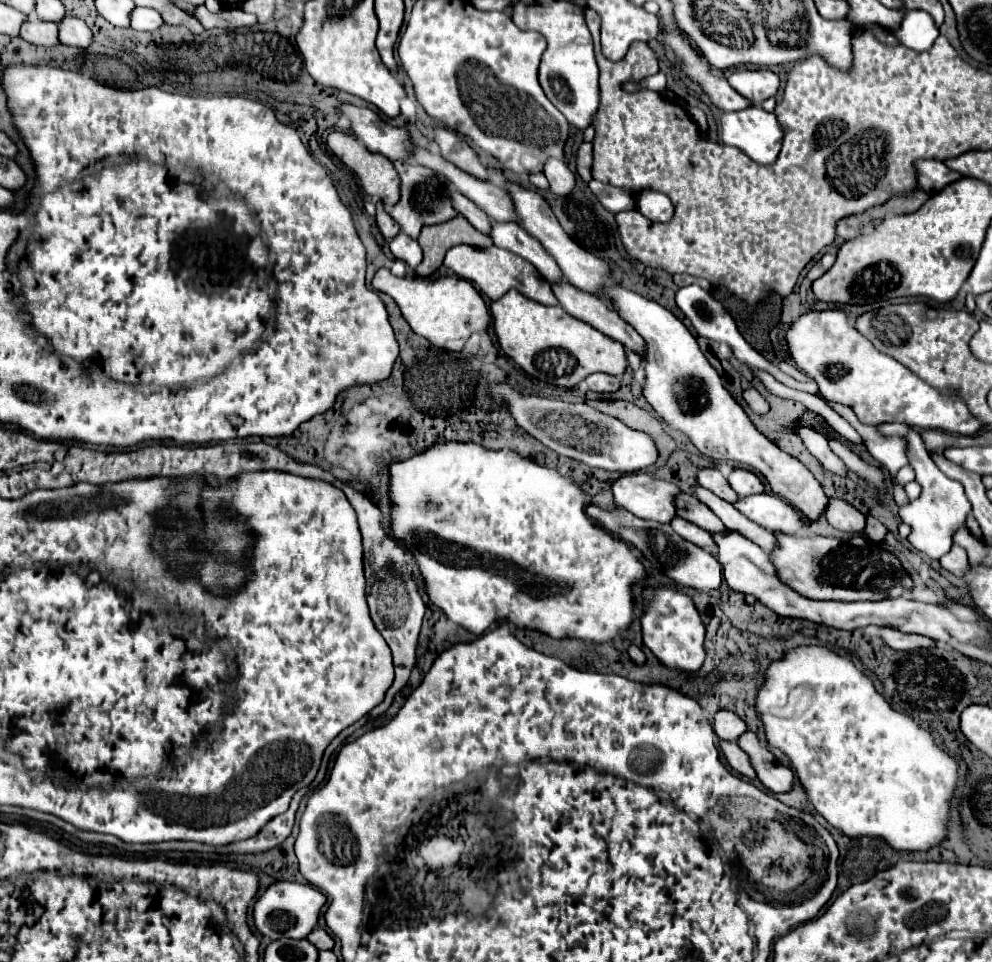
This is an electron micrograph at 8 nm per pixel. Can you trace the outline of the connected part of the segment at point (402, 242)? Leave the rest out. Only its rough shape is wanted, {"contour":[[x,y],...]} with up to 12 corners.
{"contour":[[400,232],[390,242],[394,258],[416,268],[422,248],[414,238]]}

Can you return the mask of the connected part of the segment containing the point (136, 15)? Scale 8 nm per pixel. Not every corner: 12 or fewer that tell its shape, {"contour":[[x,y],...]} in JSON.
{"contour":[[134,8],[132,30],[156,30],[162,18],[152,8]]}

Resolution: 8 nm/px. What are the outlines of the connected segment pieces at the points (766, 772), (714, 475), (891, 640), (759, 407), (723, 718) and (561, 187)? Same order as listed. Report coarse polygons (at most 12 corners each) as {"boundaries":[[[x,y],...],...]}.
{"boundaries":[[[746,730],[736,744],[770,792],[788,792],[794,774]],[[702,468],[698,482],[730,504],[738,494],[716,468]],[[882,628],[882,638],[894,650],[936,648],[932,638],[892,632]],[[756,388],[744,390],[744,400],[758,412],[768,412],[768,402]],[[718,710],[714,732],[732,742],[744,730],[744,722],[734,712]],[[550,158],[544,174],[550,190],[570,196],[576,178],[562,160]]]}

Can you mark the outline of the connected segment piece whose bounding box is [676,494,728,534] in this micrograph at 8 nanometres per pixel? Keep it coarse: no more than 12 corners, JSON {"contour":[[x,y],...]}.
{"contour":[[696,496],[676,498],[680,518],[710,534],[726,534],[722,520]]}

